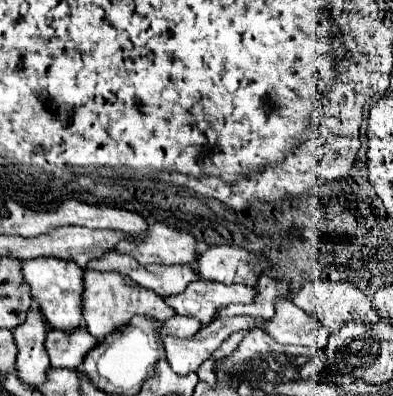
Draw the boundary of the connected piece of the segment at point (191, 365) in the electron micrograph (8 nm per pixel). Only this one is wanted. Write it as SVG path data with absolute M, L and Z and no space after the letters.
M225 317L225 319L215 319L211 325L205 325L197 335L189 339L179 339L179 337L169 337L165 339L165 351L167 351L167 361L171 369L177 375L187 375L199 369L199 365L209 359L217 347L235 331L241 329L255 329L261 319L251 319L251 317Z

